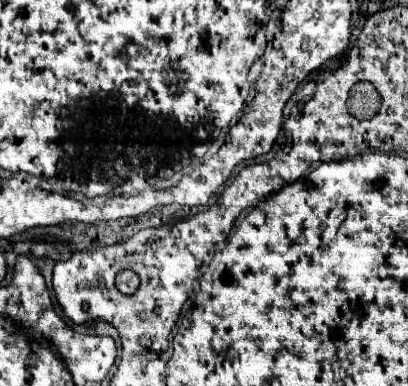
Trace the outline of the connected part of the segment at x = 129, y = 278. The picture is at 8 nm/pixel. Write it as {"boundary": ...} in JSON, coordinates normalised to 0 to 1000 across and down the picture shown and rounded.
{"boundary":[[[321,697],[292,702],[292,707],[282,712],[282,744],[287,744],[297,759],[306,759],[306,764],[326,764],[326,759],[336,754],[336,744],[341,744],[341,718],[336,718],[336,707],[321,702]]]}

